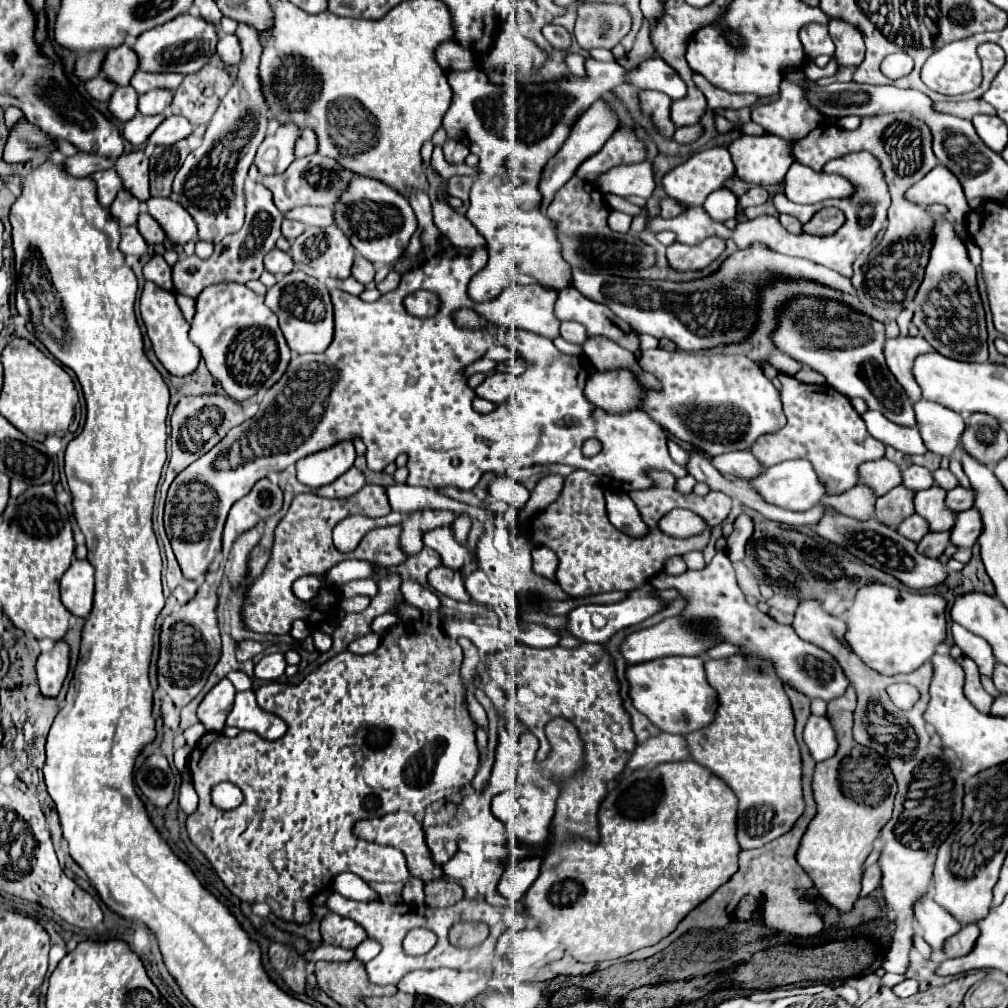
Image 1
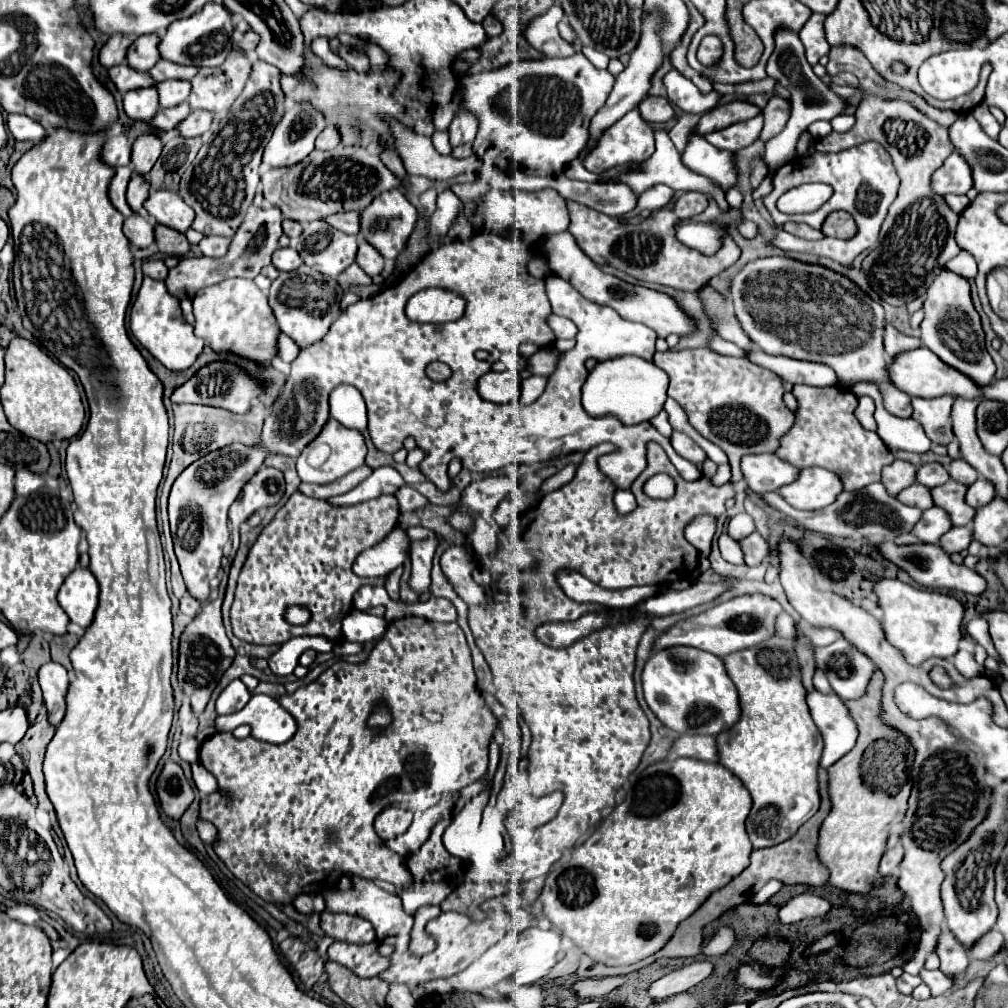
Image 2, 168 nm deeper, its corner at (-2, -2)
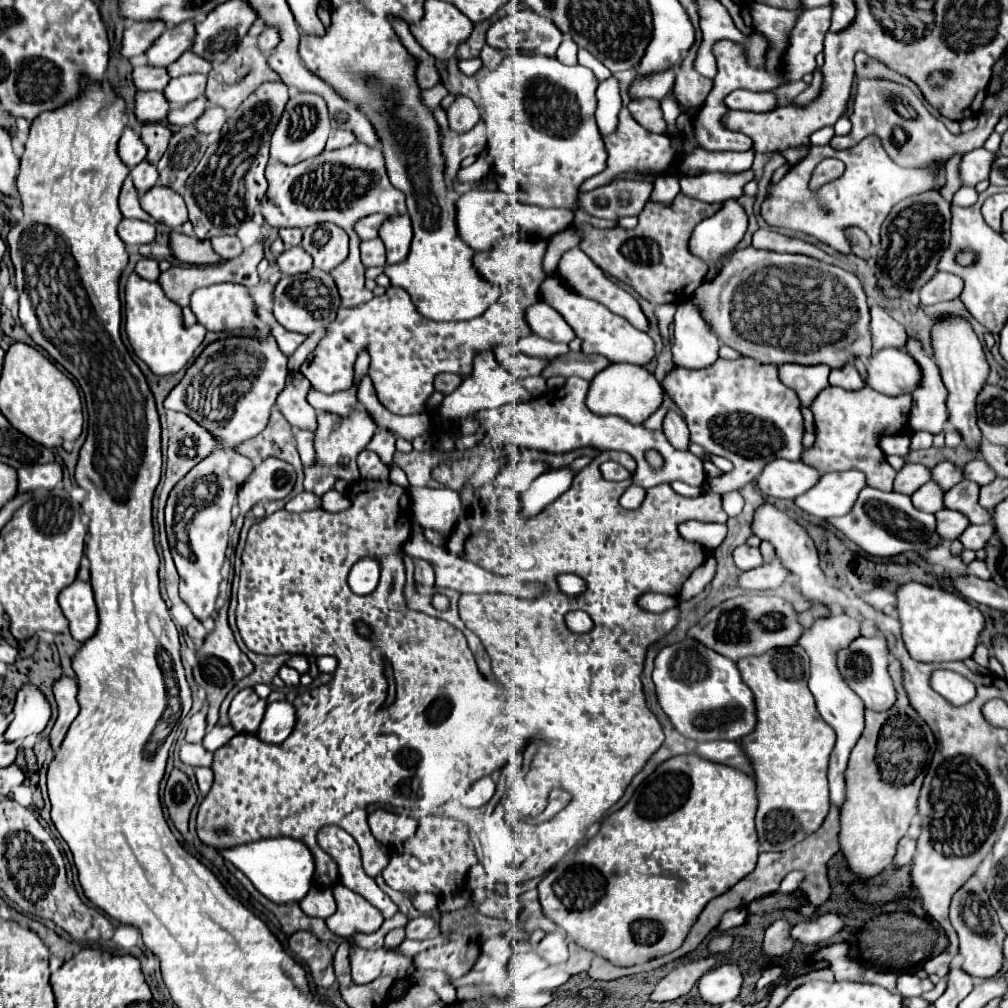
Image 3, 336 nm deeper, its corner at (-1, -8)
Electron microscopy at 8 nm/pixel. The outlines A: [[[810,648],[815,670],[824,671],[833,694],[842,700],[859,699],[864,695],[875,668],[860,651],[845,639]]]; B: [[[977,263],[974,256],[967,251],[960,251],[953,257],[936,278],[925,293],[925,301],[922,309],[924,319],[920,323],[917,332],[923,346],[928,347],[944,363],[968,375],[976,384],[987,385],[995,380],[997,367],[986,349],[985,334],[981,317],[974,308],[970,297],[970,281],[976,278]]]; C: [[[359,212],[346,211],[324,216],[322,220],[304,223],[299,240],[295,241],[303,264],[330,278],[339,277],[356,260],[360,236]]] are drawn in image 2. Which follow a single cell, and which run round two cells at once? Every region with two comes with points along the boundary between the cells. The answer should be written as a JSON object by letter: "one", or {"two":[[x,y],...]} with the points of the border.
{"A":"one","B":{"two":[[945,267],[961,274],[968,280]]},"C":{"two":[[321,221],[338,230],[357,235]]}}

